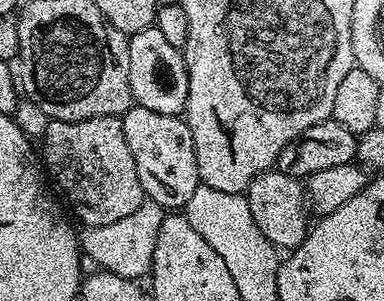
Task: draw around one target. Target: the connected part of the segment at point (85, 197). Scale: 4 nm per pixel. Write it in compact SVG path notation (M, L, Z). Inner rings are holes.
M107 115L82 121L51 120L42 146L42 167L47 178L56 182L57 189L64 194L63 202L70 211L72 206L71 214L80 218L84 227L114 225L114 221L130 217L146 201L130 145L126 145L122 118Z

